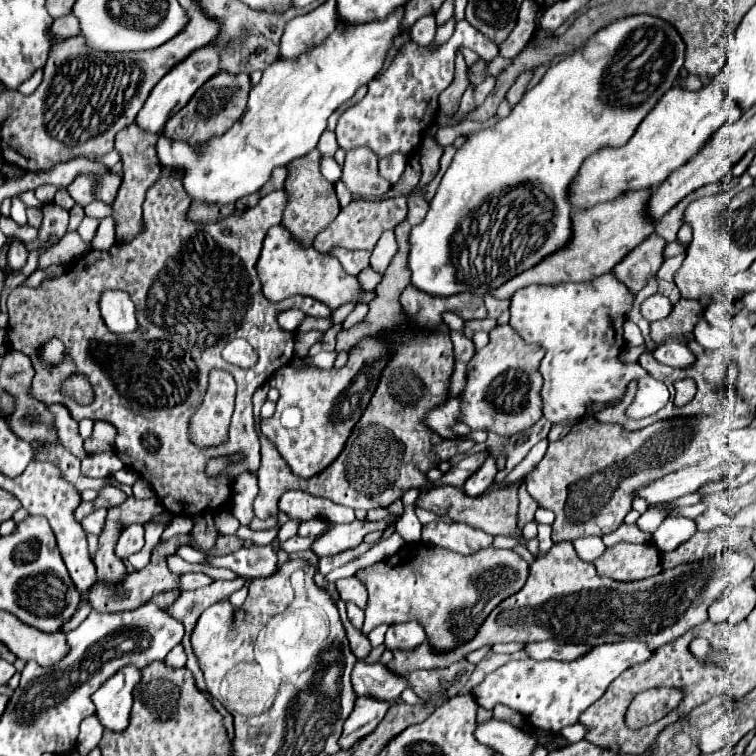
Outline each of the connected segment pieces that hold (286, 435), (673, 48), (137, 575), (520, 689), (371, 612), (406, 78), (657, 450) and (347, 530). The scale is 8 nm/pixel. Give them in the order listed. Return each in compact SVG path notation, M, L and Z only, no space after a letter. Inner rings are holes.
M369 337L351 351L347 365L341 369L323 371L315 367L297 369L295 365L287 365L271 375L269 385L279 391L279 401L275 413L270 418L262 419L261 431L269 441L273 441L279 455L295 475L303 479L315 477L335 461L335 455L343 451L351 429L363 415L387 361L387 343ZM289 407L297 407L301 411L301 423L295 429L285 429L281 424L281 415Z
M651 15L623 17L599 29L563 61L551 65L541 81L513 107L509 117L497 121L493 127L469 133L443 175L427 217L411 229L409 269L413 273L413 285L439 297L463 291L485 295L535 267L551 253L565 249L571 239L569 187L581 163L605 145L625 145L651 107L673 87L683 61L685 43L675 29L671 31L667 21ZM641 55L643 63L637 63Z
M179 535L179 537L171 537L167 541L159 541L155 545L155 549L151 551L149 571L138 571L127 574L127 579L121 585L117 585L115 589L103 587L103 583L95 583L91 587L91 593L89 593L89 603L93 605L93 609L95 611L101 611L101 613L123 613L123 611L131 611L137 605L149 601L157 593L163 593L163 591L179 591L179 575L175 575L175 573L169 571L167 557L175 555L181 545L193 545L191 537L189 535Z
M621 641L593 647L587 655L565 663L535 659L509 661L495 673L487 675L471 693L485 709L503 703L513 711L519 711L535 729L559 733L563 727L577 723L579 715L605 693L613 679L617 679L625 669L649 659L651 653L653 651L643 645L643 641Z
M419 541L419 543L407 543L395 555L379 561L367 569L361 569L355 577L359 577L369 589L369 603L365 607L365 621L361 627L363 635L369 635L369 631L381 623L393 625L393 623L405 623L405 621L417 619L423 625L431 645L439 651L449 651L449 649L455 649L455 647L467 643L471 637L475 637L479 625L485 621L487 613L491 613L491 609L495 605L499 605L499 601L503 601L503 599L515 595L519 589L523 589L523 585L529 577L529 565L511 549L497 551L497 549L489 547L489 549L481 549L481 551L465 557L465 555Z
M465 19L455 25L455 33L451 35L451 39L435 51L407 41L399 49L391 67L381 77L369 83L367 95L339 117L335 129L339 147L347 151L355 147L369 147L377 153L377 157L387 157L395 151L411 157L421 145L425 129L435 123L435 115L439 109L437 97L453 81L453 55L462 46L482 48L481 57L487 63L498 55L498 46L483 37L483 33L471 27Z
M703 415L703 417L673 417L659 423L653 423L649 427L637 429L637 431L625 431L619 425L607 425L597 421L585 421L571 433L567 433L563 439L549 443L549 449L537 469L533 469L525 477L525 487L529 495L539 501L541 507L551 509L555 513L553 523L553 541L573 541L577 537L597 535L603 537L605 533L615 531L623 517L631 511L631 503L635 499L635 489L641 489L647 485L647 481L655 481L659 477L665 477L667 473L679 471L683 467L695 465L707 457L707 441L715 433L717 425L721 421L721 415ZM597 521L605 521L605 525L597 525Z
M391 515L389 519L381 519L381 521L353 521L349 525L335 525L329 533L321 535L315 543L313 543L313 553L315 555L337 555L341 551L347 549L355 549L363 537L371 531L385 531L387 525L391 525L393 521L397 521L399 515Z

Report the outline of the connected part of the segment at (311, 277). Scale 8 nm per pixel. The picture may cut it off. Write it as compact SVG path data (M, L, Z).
M275 225L267 231L265 245L257 263L257 273L263 283L263 293L269 301L281 301L299 293L325 303L333 311L343 303L369 303L375 297L375 291L363 291L359 279L345 273L335 257L319 253L313 247L299 245L283 225Z

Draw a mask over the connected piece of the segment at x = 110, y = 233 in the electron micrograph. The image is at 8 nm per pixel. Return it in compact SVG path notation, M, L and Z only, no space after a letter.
M112 216L100 221L96 235L91 242L92 249L108 251L116 242L115 221Z

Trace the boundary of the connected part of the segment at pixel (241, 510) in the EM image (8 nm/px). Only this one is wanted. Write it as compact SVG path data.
M243 471L237 481L235 481L235 493L233 493L233 501L235 501L235 509L233 515L243 523L249 525L253 515L253 499L257 495L257 473L247 473Z

